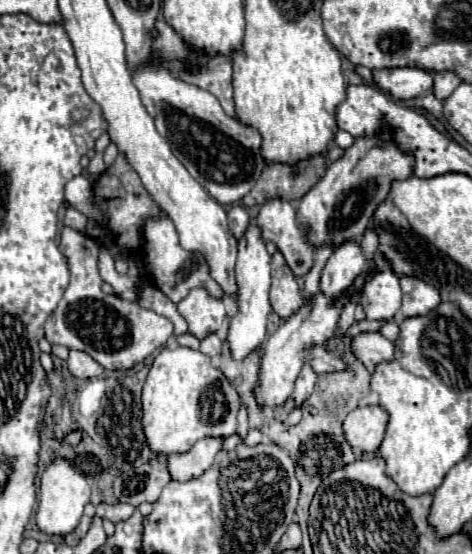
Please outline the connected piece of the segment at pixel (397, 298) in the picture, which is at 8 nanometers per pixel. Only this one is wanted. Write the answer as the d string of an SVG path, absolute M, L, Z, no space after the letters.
M392 269L376 273L362 289L360 305L364 307L366 319L390 321L402 305L402 291L396 273Z

